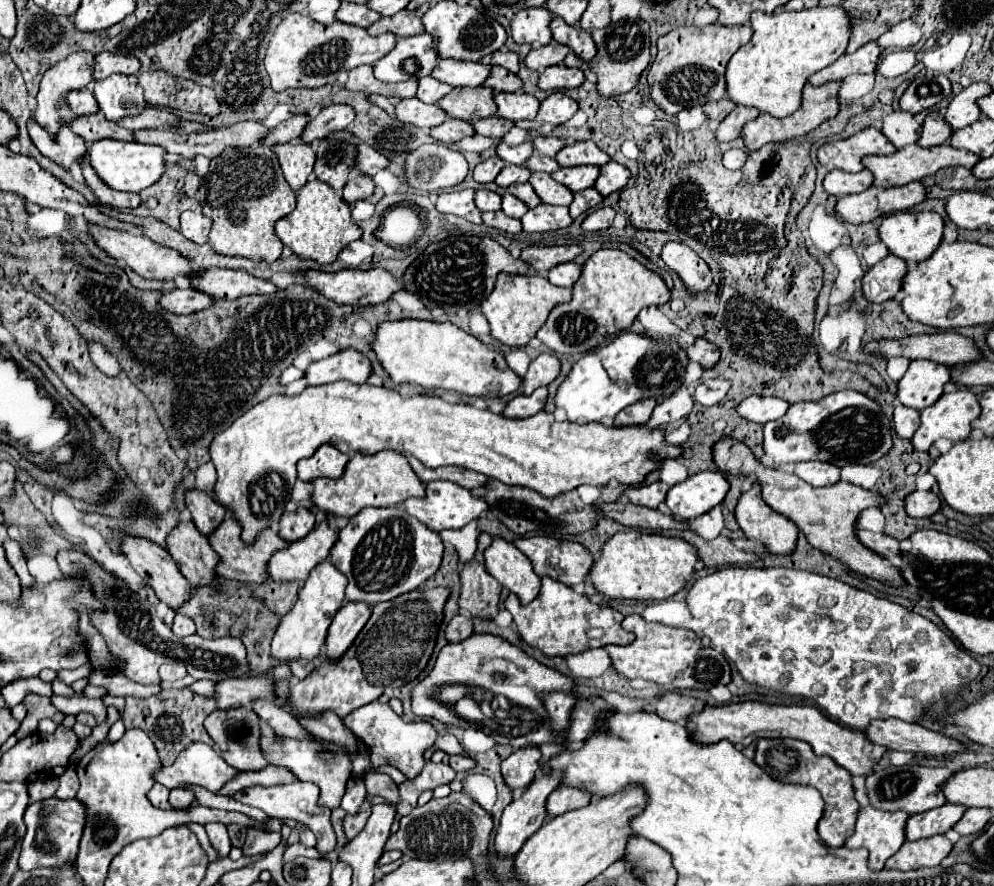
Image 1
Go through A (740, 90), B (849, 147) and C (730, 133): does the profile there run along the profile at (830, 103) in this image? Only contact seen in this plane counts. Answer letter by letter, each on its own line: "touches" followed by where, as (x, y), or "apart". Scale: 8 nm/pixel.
A: touches (792, 112)
B: apart
C: touches (747, 122)

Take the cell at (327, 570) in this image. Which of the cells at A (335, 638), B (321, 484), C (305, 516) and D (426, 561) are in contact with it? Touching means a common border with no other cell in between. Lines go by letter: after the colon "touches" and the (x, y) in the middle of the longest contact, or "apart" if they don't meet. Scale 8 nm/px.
A: touches (329, 625)
B: apart
C: apart
D: touches (343, 574)

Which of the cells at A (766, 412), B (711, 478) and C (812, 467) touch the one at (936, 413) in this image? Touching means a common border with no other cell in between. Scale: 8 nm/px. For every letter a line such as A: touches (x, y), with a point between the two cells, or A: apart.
A: apart
B: apart
C: apart

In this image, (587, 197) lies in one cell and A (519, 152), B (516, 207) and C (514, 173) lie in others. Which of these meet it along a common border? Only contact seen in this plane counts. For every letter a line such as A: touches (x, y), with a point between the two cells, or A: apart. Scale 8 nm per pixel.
A: apart
B: apart
C: apart

